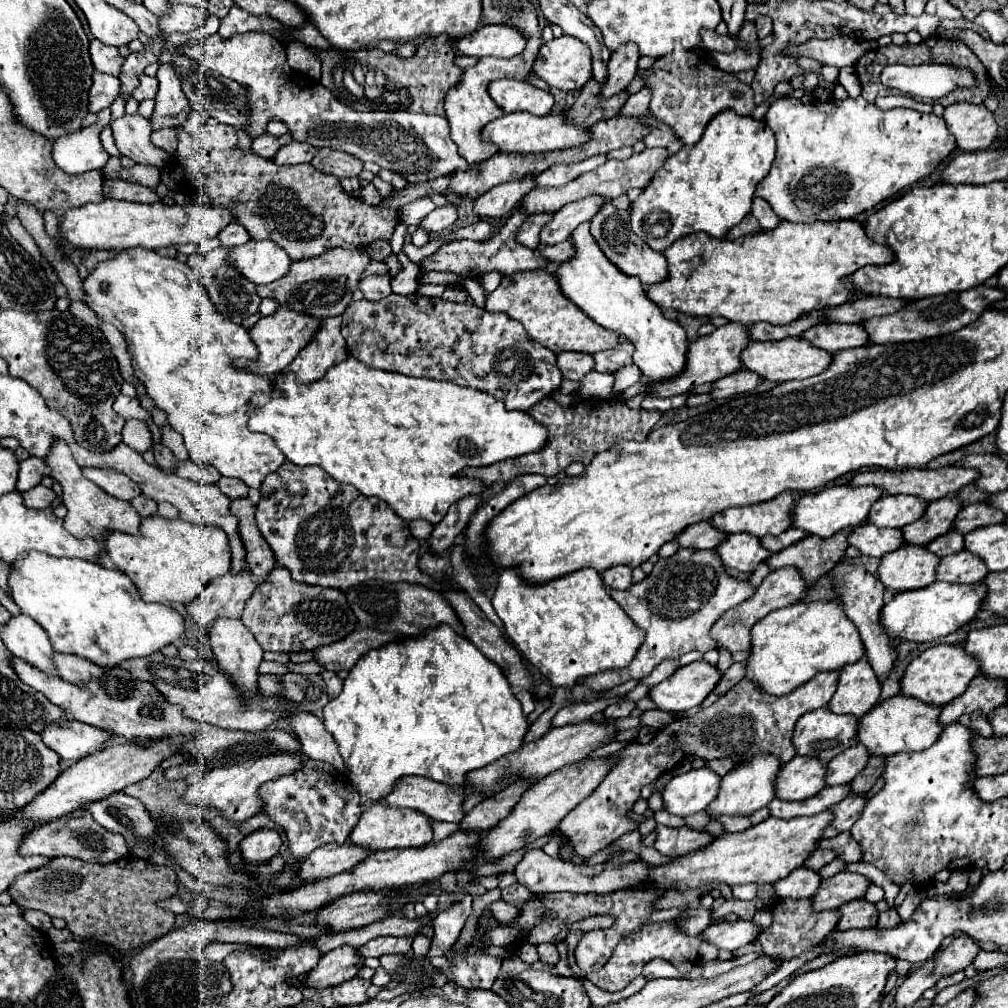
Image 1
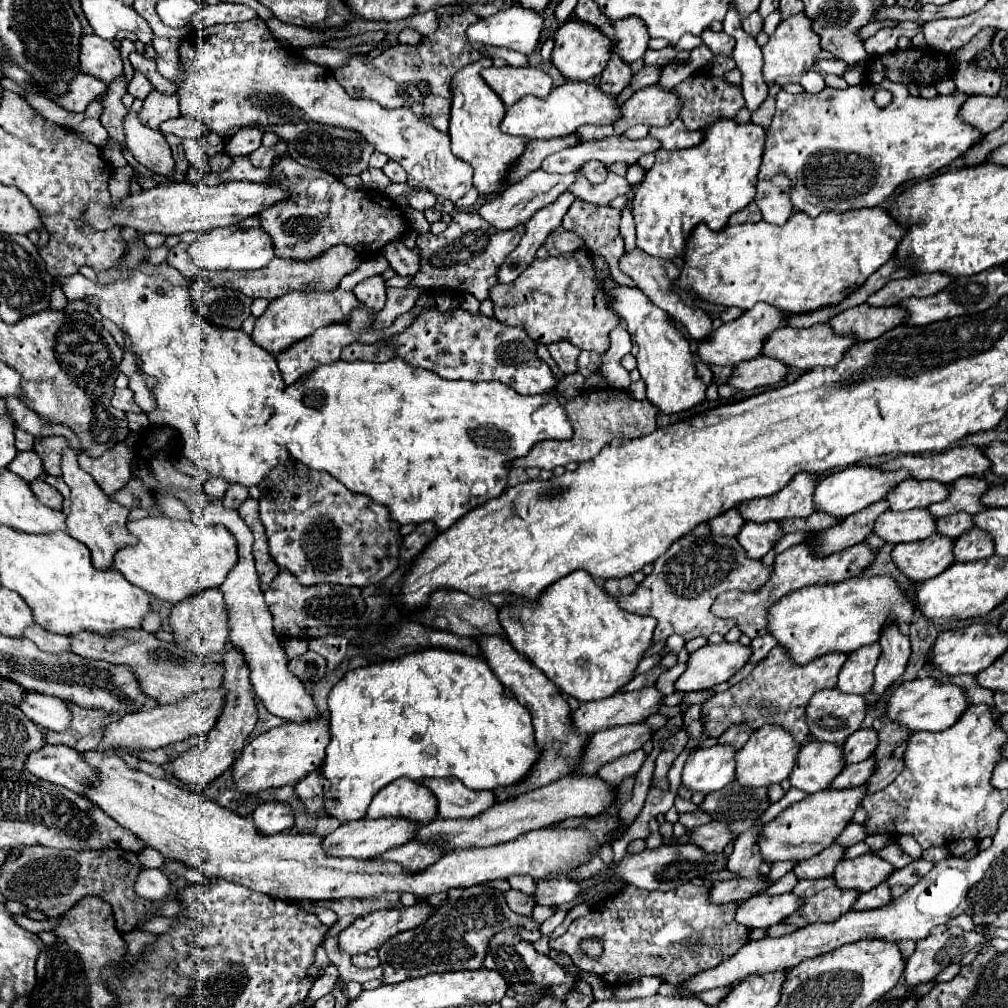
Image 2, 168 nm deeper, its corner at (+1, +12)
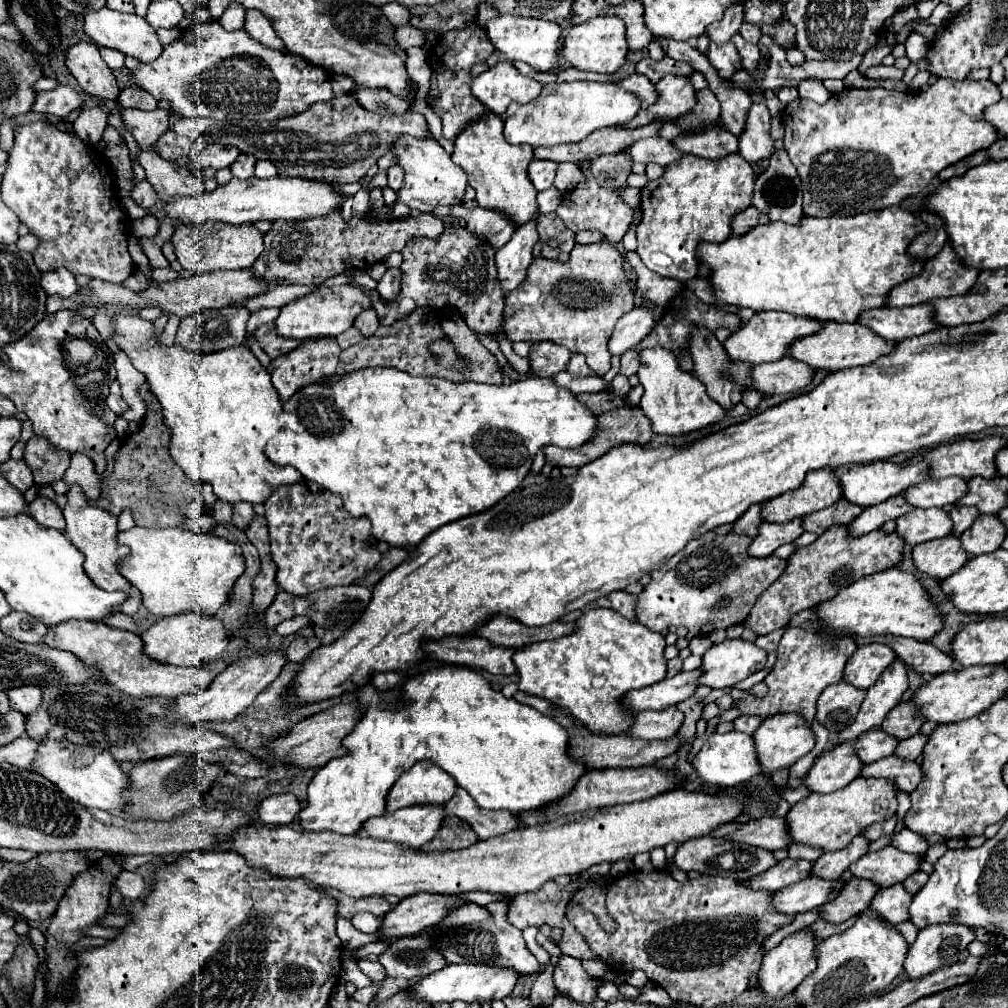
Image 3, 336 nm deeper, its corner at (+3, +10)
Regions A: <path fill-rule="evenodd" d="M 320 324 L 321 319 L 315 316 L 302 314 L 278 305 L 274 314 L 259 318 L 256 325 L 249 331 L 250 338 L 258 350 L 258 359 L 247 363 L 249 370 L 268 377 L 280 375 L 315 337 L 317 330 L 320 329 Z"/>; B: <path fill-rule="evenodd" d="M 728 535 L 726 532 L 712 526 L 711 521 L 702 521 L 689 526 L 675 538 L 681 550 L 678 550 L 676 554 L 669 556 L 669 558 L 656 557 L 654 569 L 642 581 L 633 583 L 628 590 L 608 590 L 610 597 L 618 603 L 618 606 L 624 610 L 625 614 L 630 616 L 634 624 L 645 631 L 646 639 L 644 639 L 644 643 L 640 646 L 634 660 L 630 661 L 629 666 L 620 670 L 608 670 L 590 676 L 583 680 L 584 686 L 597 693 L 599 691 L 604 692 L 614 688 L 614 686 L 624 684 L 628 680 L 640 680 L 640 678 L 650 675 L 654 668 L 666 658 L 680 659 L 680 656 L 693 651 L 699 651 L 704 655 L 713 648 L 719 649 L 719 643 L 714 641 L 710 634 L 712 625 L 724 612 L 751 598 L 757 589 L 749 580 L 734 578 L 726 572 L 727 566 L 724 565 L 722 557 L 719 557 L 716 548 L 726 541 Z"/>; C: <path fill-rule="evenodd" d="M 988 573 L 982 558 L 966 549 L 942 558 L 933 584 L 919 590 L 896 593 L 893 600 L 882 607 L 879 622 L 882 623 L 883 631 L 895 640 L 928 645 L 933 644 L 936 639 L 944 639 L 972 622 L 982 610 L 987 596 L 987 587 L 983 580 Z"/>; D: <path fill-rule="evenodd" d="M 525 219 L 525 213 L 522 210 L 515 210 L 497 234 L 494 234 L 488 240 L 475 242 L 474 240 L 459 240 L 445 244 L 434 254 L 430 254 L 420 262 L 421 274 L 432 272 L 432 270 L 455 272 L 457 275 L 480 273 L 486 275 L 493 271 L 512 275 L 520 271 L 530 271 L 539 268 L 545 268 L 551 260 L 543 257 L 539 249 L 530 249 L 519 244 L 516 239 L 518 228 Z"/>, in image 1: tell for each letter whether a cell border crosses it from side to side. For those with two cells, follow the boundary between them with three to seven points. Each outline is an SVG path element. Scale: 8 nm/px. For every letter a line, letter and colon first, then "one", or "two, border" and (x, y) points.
A: one
B: two, border (681, 548), (698, 549), (715, 549)
C: two, border (935, 581), (943, 580), (952, 583), (982, 581)
D: one

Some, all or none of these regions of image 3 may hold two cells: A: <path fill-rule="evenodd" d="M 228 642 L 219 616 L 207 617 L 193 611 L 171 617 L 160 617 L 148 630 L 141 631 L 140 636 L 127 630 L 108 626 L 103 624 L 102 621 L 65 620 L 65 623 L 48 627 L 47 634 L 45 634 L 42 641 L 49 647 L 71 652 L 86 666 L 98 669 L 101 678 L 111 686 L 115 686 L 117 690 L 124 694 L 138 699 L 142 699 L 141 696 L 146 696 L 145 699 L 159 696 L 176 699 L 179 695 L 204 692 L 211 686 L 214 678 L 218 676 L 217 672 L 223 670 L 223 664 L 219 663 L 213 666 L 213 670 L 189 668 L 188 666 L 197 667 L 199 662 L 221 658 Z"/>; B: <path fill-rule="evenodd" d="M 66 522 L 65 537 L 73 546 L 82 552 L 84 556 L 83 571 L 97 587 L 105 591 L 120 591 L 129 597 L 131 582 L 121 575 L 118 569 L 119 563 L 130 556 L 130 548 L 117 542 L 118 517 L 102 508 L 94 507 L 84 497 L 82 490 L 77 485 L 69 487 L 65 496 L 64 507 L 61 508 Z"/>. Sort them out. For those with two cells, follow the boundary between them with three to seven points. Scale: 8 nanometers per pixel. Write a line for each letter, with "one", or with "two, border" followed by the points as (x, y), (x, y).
A: two, border (140, 636), (140, 651), (148, 659), (160, 663), (187, 667)
B: one

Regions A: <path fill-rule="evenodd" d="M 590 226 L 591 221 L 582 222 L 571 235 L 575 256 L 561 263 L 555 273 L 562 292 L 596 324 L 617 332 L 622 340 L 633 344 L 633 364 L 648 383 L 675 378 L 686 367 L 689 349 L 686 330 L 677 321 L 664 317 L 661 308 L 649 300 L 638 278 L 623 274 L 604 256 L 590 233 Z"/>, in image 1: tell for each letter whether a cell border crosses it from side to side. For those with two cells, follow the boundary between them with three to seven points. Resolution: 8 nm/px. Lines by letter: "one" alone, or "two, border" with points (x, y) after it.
A: one

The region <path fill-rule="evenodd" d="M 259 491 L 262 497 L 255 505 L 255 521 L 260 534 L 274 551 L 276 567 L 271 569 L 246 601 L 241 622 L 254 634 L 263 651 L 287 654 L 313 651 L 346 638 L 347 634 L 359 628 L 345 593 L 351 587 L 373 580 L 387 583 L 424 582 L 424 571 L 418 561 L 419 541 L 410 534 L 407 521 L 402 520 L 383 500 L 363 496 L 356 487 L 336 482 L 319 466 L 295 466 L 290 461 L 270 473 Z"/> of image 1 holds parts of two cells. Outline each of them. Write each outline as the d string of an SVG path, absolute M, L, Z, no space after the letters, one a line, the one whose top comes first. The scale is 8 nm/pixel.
M290 461L282 463L276 472L270 473L260 485L259 491L262 497L255 505L258 530L274 551L276 566L287 568L296 582L336 588L341 592L373 580L387 583L424 582L424 571L418 561L419 541L415 535L410 534L407 521L402 520L383 500L363 496L356 487L336 482L319 466L295 466Z
M277 566L246 601L241 622L254 634L263 651L287 654L316 650L346 638L347 634L359 628L345 592L296 582L287 568Z

